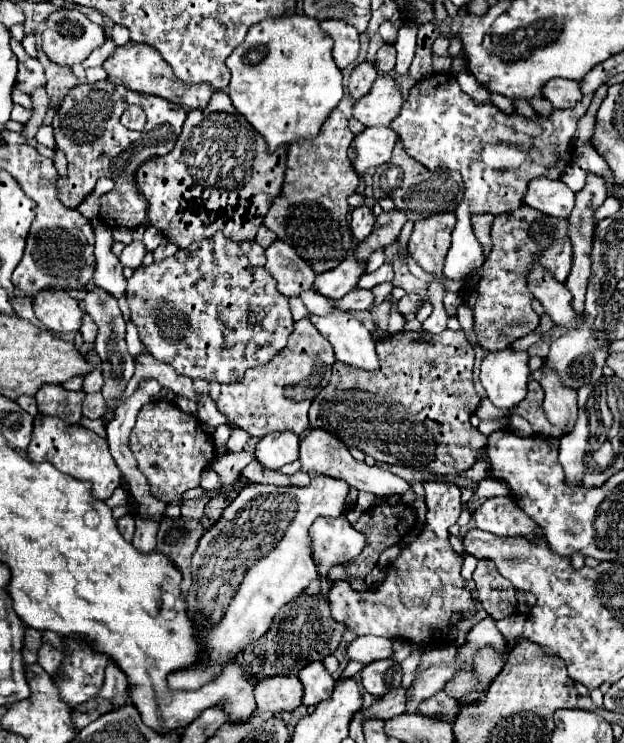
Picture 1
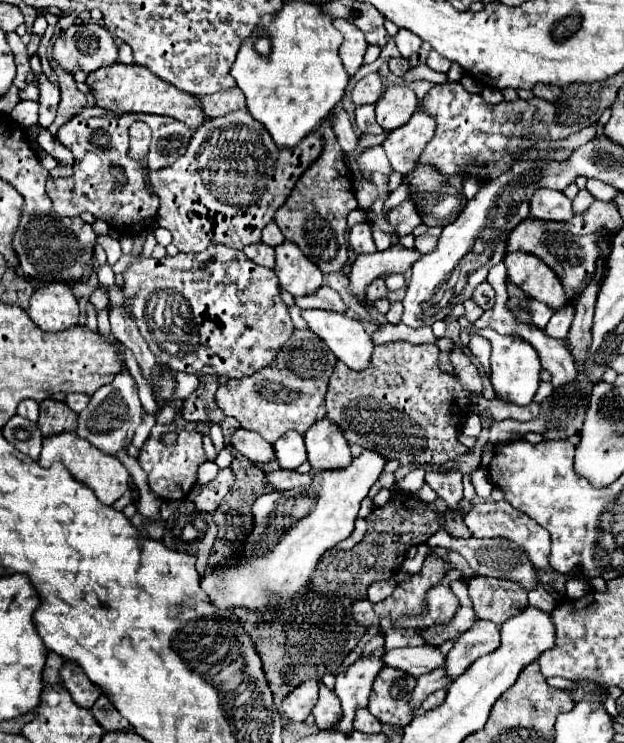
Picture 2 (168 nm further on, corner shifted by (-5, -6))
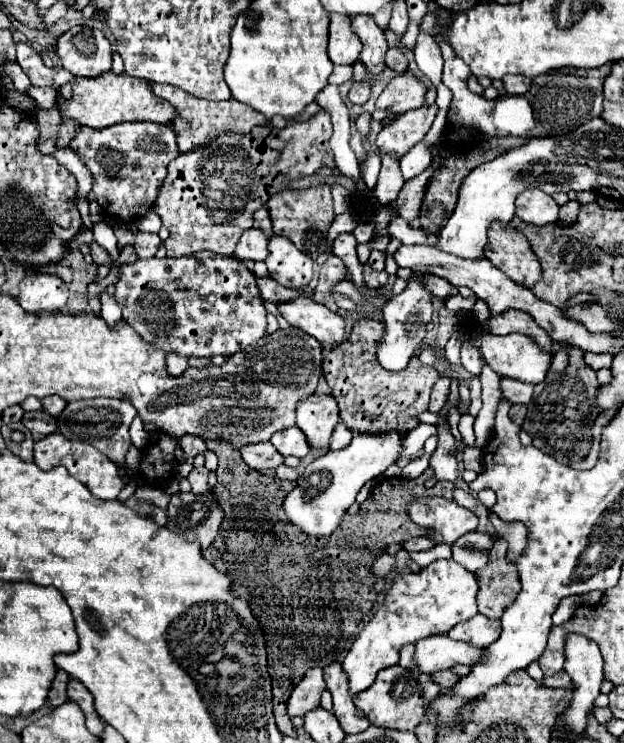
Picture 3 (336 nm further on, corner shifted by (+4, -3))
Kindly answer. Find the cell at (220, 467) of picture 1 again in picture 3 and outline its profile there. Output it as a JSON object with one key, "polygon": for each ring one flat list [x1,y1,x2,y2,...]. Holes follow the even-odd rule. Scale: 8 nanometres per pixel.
{"polygon":[[193,467,193,471,189,473,187,479,189,479,195,495,201,495,201,493,207,493,209,491,207,489,207,475,209,475,207,467]]}

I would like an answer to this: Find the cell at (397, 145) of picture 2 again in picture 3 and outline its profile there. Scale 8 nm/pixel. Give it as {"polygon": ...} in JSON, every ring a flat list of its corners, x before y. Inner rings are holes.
{"polygon":[[423,105,419,109,397,115,389,125,379,131,375,145,385,153,395,153,397,157,403,157,413,145,417,145,425,137,437,115,437,109,437,105]]}

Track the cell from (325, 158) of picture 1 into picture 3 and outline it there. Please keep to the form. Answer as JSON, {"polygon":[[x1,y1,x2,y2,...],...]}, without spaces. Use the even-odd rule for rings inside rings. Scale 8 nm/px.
{"polygon":[[317,185,309,187,305,191,279,191,267,201,271,221,273,221,273,233,283,235,295,243,299,251,309,255,311,259,319,257,325,251,325,241,327,241,327,229,331,227,335,213,333,213,333,199,331,199,331,189,327,185]]}

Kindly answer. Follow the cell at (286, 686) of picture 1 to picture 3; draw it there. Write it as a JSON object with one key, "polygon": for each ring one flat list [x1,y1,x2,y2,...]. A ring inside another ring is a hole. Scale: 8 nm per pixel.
{"polygon":[[309,669,305,673,305,679,293,689,293,695,289,699,289,715,305,715,313,709,319,707,321,693,325,691,325,681,323,681,323,669]]}

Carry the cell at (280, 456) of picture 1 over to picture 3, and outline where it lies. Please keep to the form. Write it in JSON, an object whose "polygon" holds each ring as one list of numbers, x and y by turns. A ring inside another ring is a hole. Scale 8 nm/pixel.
{"polygon":[[289,427,285,431,277,431,277,435,271,437,271,443,275,445,275,449,283,455,283,457,289,457,289,455,295,455,295,457,305,457,309,453,309,443,303,435,303,431,299,427]]}

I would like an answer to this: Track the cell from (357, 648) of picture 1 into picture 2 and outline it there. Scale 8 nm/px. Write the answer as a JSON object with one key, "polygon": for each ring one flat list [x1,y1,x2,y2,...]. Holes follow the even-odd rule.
{"polygon":[[424,644,420,648,396,648,396,650,384,650,382,662,384,666,404,670,412,676,422,676,426,672,432,672,436,668,444,666,444,654,436,646]]}

